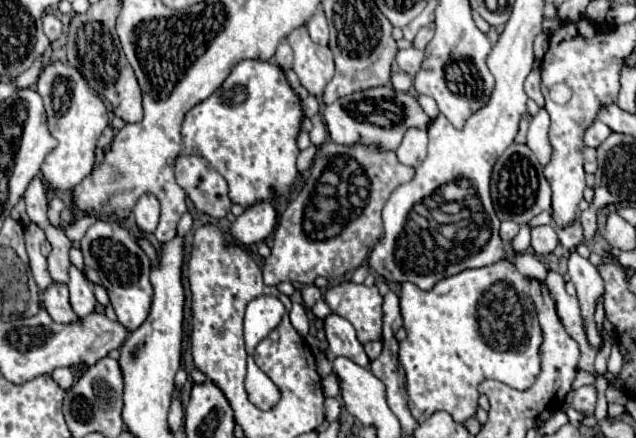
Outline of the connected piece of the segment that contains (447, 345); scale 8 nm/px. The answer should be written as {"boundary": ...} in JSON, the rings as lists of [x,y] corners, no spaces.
{"boundary":[[[506,260],[444,278],[430,292],[404,282],[400,310],[408,334],[400,342],[400,364],[408,378],[408,408],[418,422],[428,420],[438,410],[452,414],[456,422],[472,418],[478,408],[478,384],[492,376],[490,372],[540,372],[540,344],[534,352],[530,348],[534,318],[528,306],[528,278]]]}

